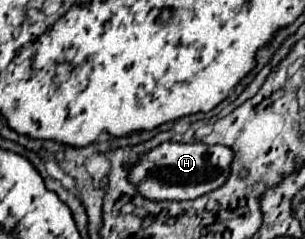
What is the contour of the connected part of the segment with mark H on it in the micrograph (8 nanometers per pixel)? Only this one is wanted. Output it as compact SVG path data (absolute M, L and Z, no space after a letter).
M161 143L129 171L129 181L137 191L155 201L183 201L197 199L213 189L219 189L229 179L229 169L233 163L233 151L225 145L205 145L197 143Z

